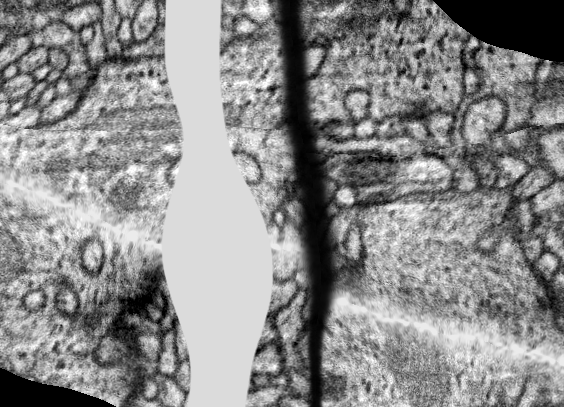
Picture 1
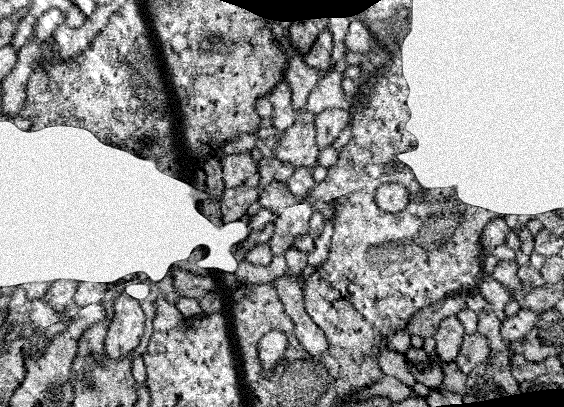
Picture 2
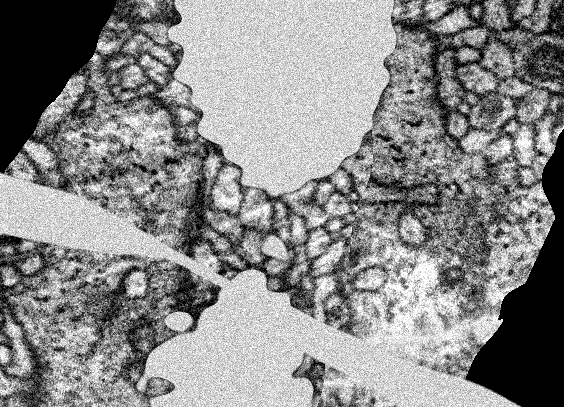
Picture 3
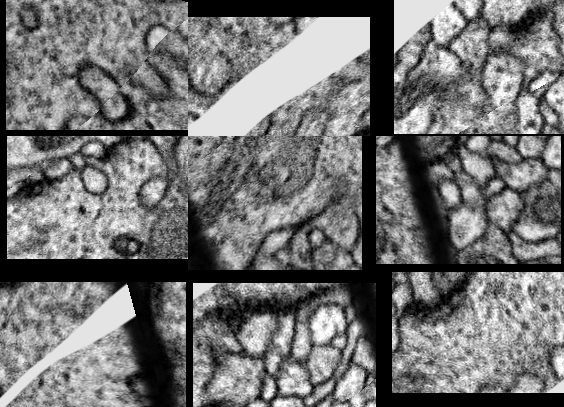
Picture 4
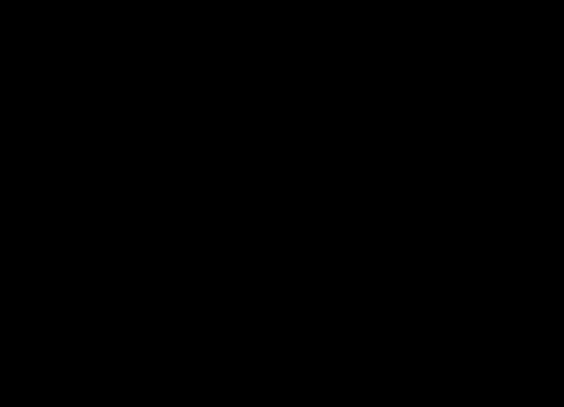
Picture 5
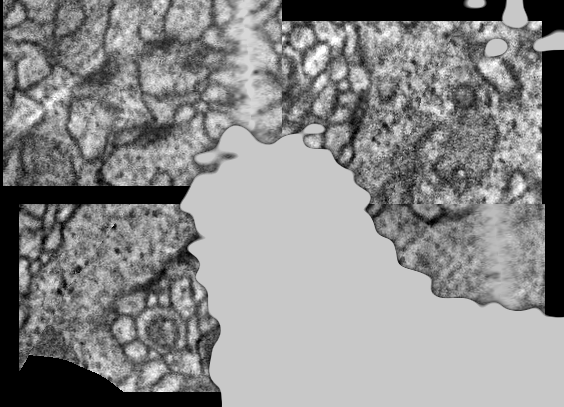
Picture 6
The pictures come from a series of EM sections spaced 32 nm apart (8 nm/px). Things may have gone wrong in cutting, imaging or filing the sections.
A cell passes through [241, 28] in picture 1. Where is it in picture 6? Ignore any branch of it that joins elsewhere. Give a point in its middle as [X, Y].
[135, 303]

